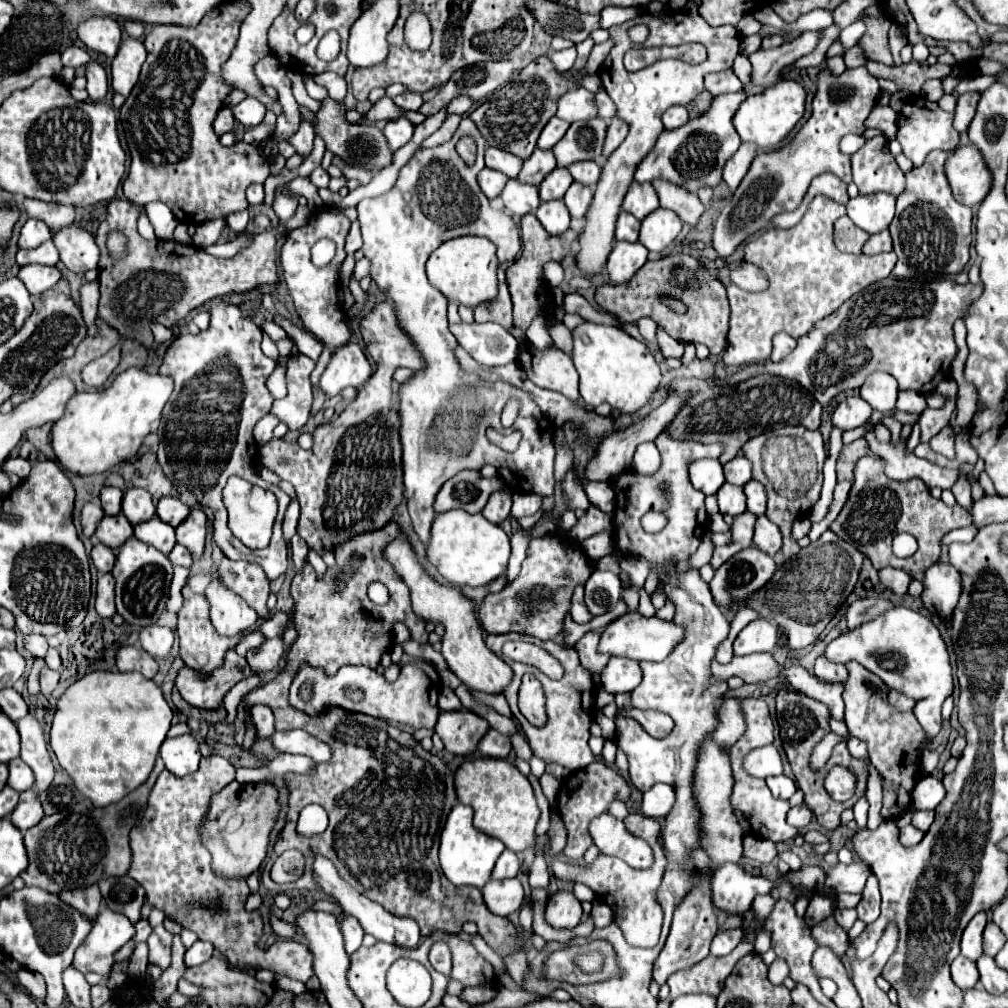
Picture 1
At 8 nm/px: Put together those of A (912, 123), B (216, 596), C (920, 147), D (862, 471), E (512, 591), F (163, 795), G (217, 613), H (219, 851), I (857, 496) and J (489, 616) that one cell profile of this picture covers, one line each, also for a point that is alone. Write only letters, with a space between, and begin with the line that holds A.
A C
B G
D I
E J
F
H

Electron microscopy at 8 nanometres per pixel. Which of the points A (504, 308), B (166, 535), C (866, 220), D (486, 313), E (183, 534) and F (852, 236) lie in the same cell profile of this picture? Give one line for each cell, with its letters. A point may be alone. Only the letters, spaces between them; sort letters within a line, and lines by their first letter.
A D
B
C
E
F

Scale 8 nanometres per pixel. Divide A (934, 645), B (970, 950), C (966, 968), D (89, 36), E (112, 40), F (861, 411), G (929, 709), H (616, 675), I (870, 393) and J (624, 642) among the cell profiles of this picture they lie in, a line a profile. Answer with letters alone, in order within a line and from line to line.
A G
B
C
D E
F
H
I
J

